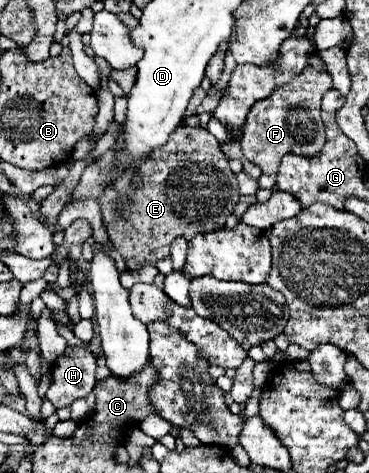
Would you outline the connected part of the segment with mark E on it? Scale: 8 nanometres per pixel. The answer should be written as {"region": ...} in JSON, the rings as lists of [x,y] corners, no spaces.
{"region":[[[181,125],[177,127],[177,131],[173,131],[173,135],[169,137],[169,143],[165,143],[165,147],[161,147],[155,153],[155,157],[143,165],[143,183],[137,191],[133,191],[131,195],[133,205],[123,219],[117,219],[111,211],[111,207],[115,205],[113,201],[117,201],[115,197],[117,197],[117,191],[107,191],[99,197],[103,221],[113,241],[113,247],[123,255],[127,263],[127,271],[137,271],[145,263],[155,265],[157,261],[169,257],[171,241],[175,237],[181,235],[185,239],[193,239],[197,233],[209,233],[209,231],[221,229],[225,225],[225,219],[233,213],[237,205],[239,189],[237,189],[237,177],[229,169],[229,161],[219,149],[219,141],[203,127]]]}

